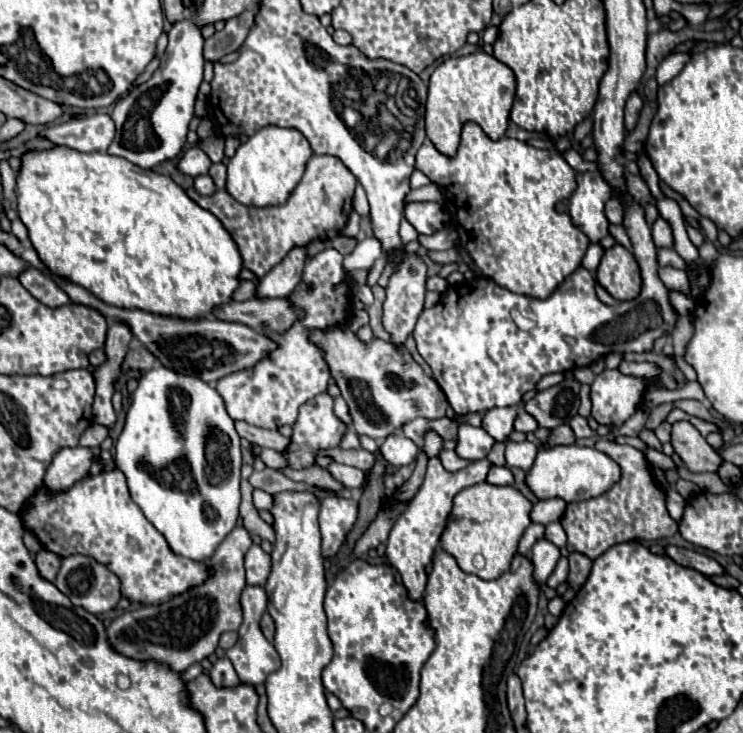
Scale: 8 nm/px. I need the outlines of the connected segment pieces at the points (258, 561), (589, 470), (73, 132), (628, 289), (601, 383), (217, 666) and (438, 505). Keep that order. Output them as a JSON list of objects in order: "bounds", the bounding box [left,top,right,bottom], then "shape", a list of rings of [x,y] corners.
[{"bounds":[246,544,272,586],"shape":[[[254,544],[246,554],[246,582],[250,586],[264,586],[270,572],[272,572],[270,556],[260,546]]]},{"bounds":[526,446,620,502],"shape":[[[554,446],[548,450],[540,450],[534,462],[534,468],[526,474],[526,486],[536,494],[538,500],[548,498],[562,498],[564,502],[580,502],[588,498],[602,496],[614,482],[618,482],[620,470],[618,464],[606,456],[604,452],[596,450],[594,446]]]},{"bounds":[40,114,114,152],"shape":[[[94,114],[66,124],[48,124],[40,138],[78,152],[106,152],[114,140],[114,122],[108,114]]]},{"bounds":[596,244,642,300],"shape":[[[620,244],[604,250],[596,270],[596,282],[606,288],[616,300],[632,300],[638,296],[642,278],[636,258]]]},{"bounds":[590,370,646,426],"shape":[[[604,370],[590,386],[592,416],[598,424],[622,426],[642,404],[646,378],[626,376],[620,370]]]},{"bounds":[210,656,240,688],"shape":[[[226,656],[218,658],[214,662],[214,666],[210,668],[210,680],[216,688],[232,688],[232,686],[240,684],[240,678],[238,678],[236,670]]]},{"bounds":[386,432,492,600],"shape":[[[434,432],[426,434],[422,450],[428,454],[428,472],[426,478],[422,482],[422,486],[418,488],[416,496],[412,498],[412,502],[408,504],[406,512],[402,514],[402,518],[398,518],[398,522],[394,524],[390,538],[388,538],[388,548],[386,548],[386,558],[388,562],[400,572],[404,586],[408,588],[410,598],[414,600],[422,600],[424,588],[426,588],[426,564],[432,560],[434,548],[438,546],[438,538],[446,526],[446,518],[450,514],[450,506],[452,506],[452,498],[454,494],[458,494],[458,490],[484,482],[488,468],[492,466],[486,460],[478,460],[472,462],[469,466],[459,472],[446,472],[444,466],[438,460],[438,452],[442,448],[442,438]]]}]

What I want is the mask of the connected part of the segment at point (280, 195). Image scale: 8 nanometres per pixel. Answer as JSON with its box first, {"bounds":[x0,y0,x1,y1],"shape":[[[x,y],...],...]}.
{"bounds":[226,126,310,208],"shape":[[[266,126],[244,144],[240,144],[236,154],[230,158],[226,190],[234,200],[244,206],[264,208],[284,204],[300,182],[310,156],[310,144],[298,130]]]}

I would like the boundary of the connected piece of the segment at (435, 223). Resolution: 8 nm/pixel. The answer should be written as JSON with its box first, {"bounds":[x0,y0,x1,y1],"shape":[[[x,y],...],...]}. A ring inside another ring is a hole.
{"bounds":[404,202,448,234],"shape":[[[410,202],[404,206],[404,218],[420,234],[434,234],[438,230],[444,230],[448,224],[442,206],[436,202]]]}

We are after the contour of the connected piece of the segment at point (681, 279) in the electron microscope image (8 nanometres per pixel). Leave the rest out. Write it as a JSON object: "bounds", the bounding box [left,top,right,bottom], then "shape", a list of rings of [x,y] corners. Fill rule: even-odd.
{"bounds":[658,266,690,296],"shape":[[[666,266],[666,268],[660,268],[658,274],[660,274],[660,280],[664,282],[664,286],[668,290],[676,290],[676,292],[690,296],[690,280],[688,280],[688,274],[684,270]]]}

